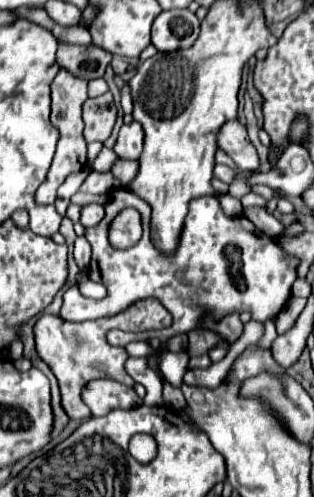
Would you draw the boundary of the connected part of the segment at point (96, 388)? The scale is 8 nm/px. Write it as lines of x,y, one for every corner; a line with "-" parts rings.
110,378
90,380
90,384
82,388
82,400
88,408
92,408
94,416
104,416
114,408
136,408
142,404
134,388

